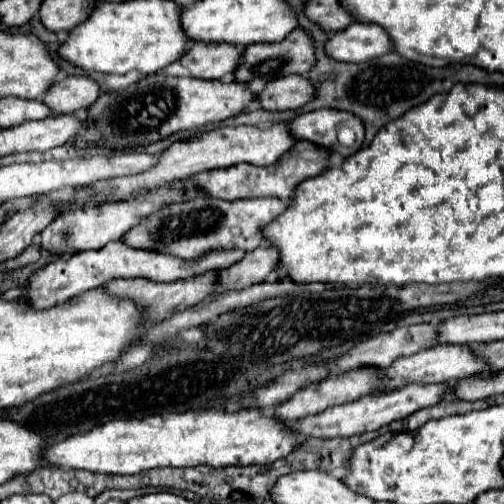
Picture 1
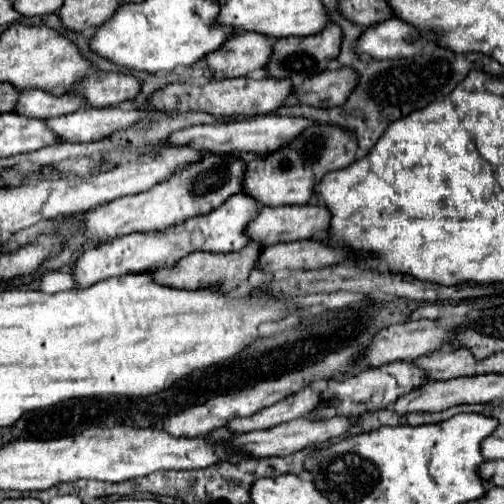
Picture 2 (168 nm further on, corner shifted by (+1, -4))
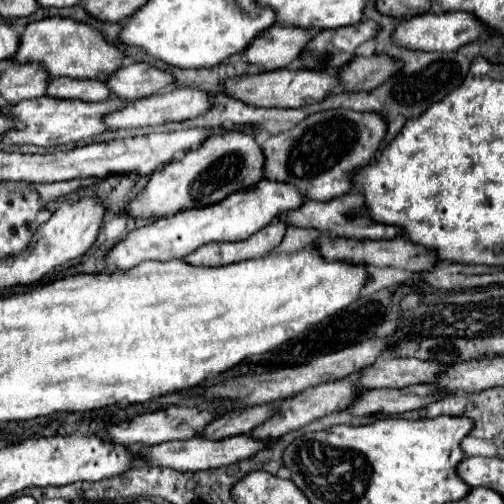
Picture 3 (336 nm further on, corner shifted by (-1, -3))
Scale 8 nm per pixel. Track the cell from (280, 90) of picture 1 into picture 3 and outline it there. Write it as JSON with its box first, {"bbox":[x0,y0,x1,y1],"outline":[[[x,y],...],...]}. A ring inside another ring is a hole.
{"bbox":[340,55,400,91],"outline":[[[370,55],[352,59],[348,67],[340,69],[340,79],[346,91],[370,91],[396,75],[396,71],[400,67],[388,55]]]}

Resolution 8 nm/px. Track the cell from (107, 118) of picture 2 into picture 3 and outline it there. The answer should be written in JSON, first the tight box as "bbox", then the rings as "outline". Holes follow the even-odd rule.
{"bbox":[104,87,212,129],"outline":[[[178,87],[178,89],[166,91],[166,93],[158,93],[158,95],[152,95],[152,97],[128,101],[124,109],[106,115],[106,117],[104,117],[104,123],[106,123],[110,129],[164,125],[164,123],[168,123],[168,121],[196,119],[196,117],[204,115],[204,111],[208,111],[208,107],[212,107],[212,95],[208,95],[206,91],[202,91],[202,89],[198,89],[198,87]]]}

